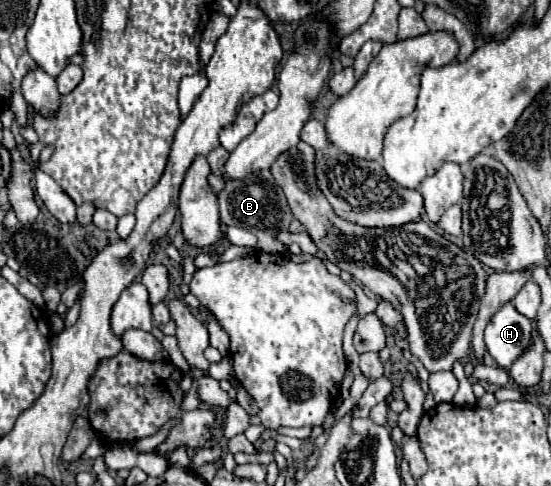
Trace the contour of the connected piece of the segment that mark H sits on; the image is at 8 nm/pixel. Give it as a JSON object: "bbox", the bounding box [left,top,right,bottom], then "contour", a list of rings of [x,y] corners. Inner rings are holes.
{"bbox":[485,303,533,369],"contour":[[[513,303],[503,305],[485,329],[485,345],[501,369],[511,369],[513,361],[529,349],[533,341],[533,323],[517,313]]]}

